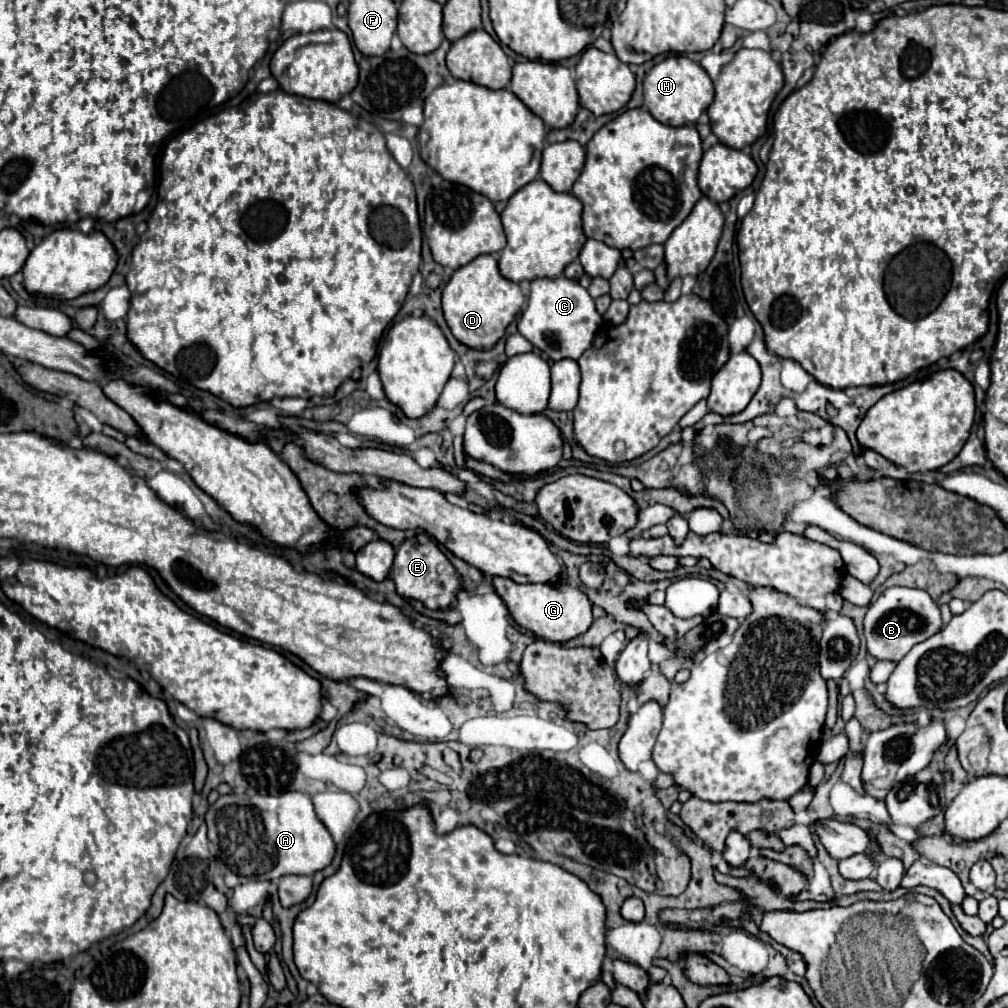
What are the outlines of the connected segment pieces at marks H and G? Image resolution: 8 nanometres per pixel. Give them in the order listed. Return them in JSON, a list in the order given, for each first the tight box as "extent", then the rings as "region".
[{"extent":[644,55,714,127],"region":[[[670,55],[656,63],[644,77],[644,107],[664,125],[682,127],[696,123],[714,99],[714,87],[708,73],[684,55]]]},{"extent":[492,577,592,643],"region":[[[492,577],[492,585],[496,593],[504,599],[508,605],[510,615],[514,621],[532,631],[536,637],[554,641],[554,643],[564,643],[572,637],[578,637],[592,625],[592,603],[588,601],[586,593],[580,591],[578,587],[570,585],[566,577],[558,579],[556,585],[546,585],[546,583],[514,583],[508,577]]]}]

